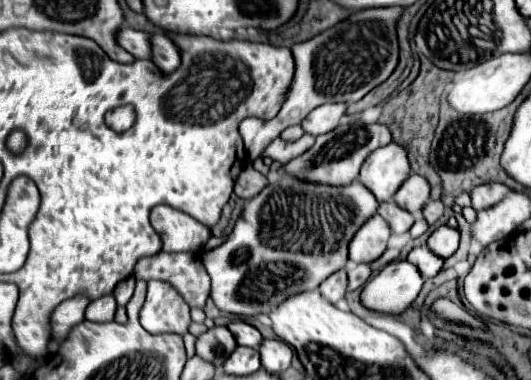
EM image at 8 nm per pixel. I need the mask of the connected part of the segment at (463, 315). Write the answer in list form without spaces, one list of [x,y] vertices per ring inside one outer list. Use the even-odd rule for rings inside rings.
[[[445,298],[437,300],[437,302],[433,304],[433,310],[435,310],[439,316],[449,318],[449,320],[455,320],[455,322],[463,322],[463,324],[469,324],[469,326],[483,326],[483,324],[481,324],[473,314],[469,314],[463,306],[457,306],[457,304],[453,304],[451,300],[445,300]]]

